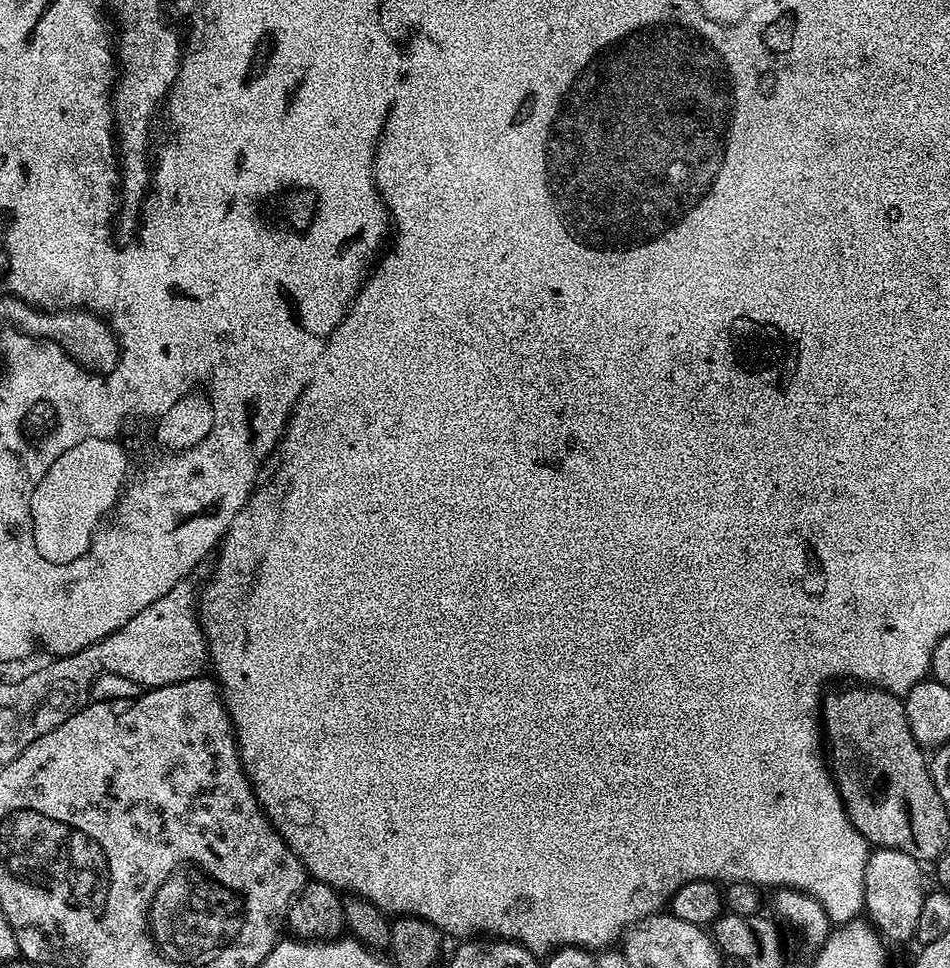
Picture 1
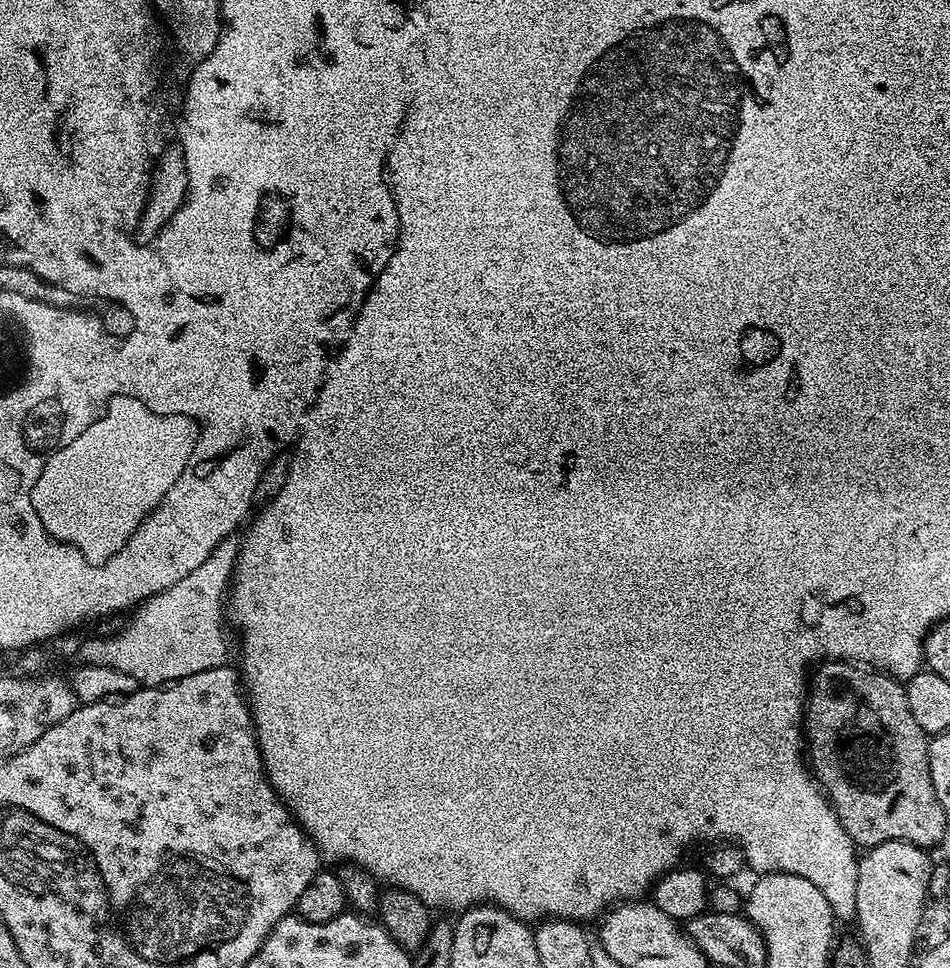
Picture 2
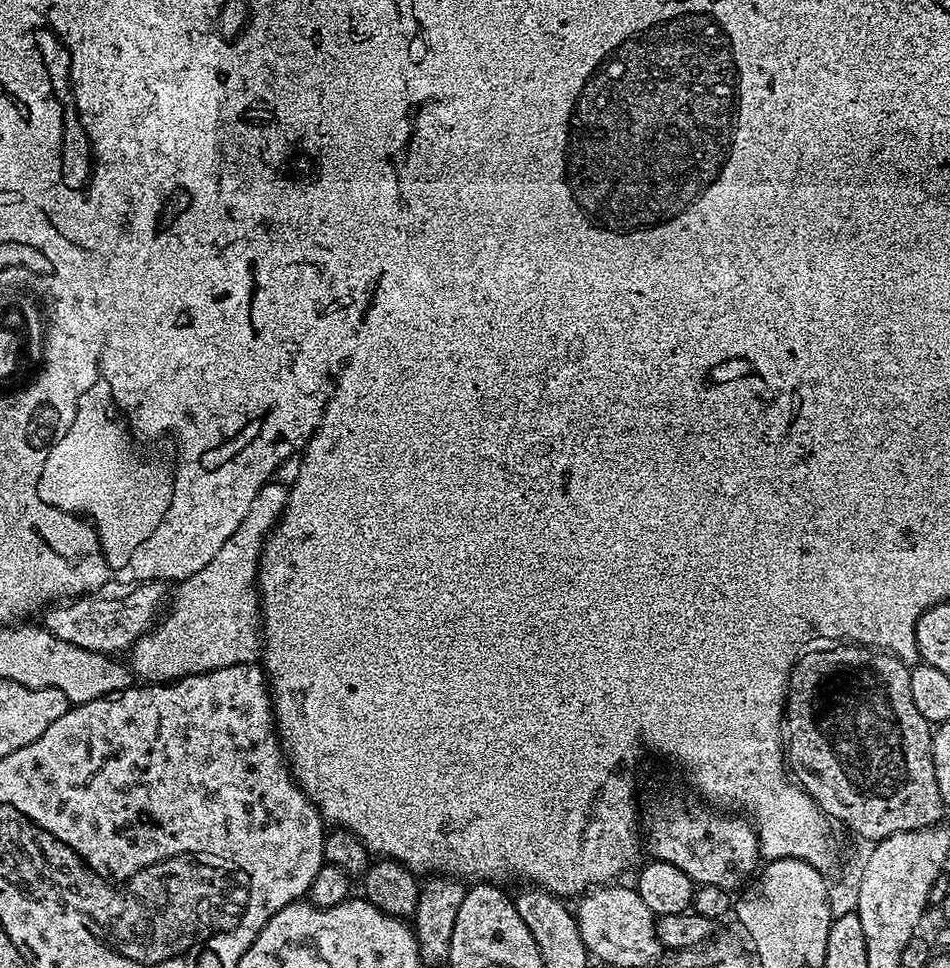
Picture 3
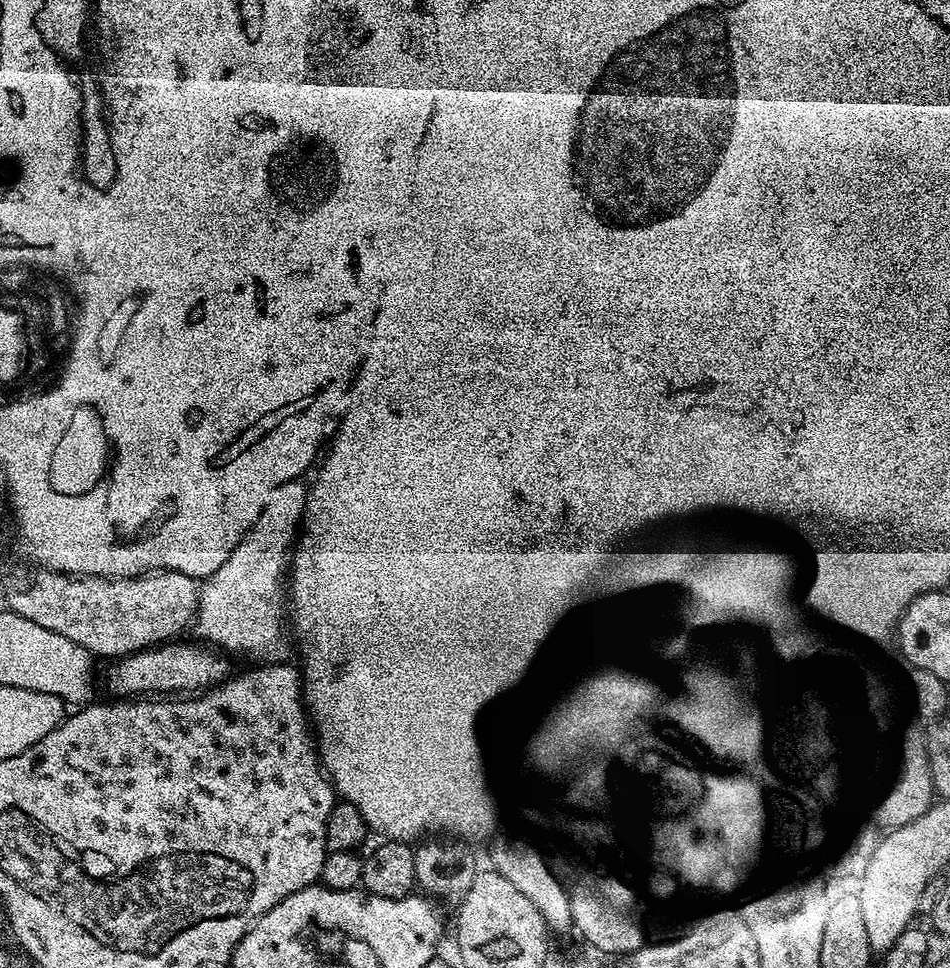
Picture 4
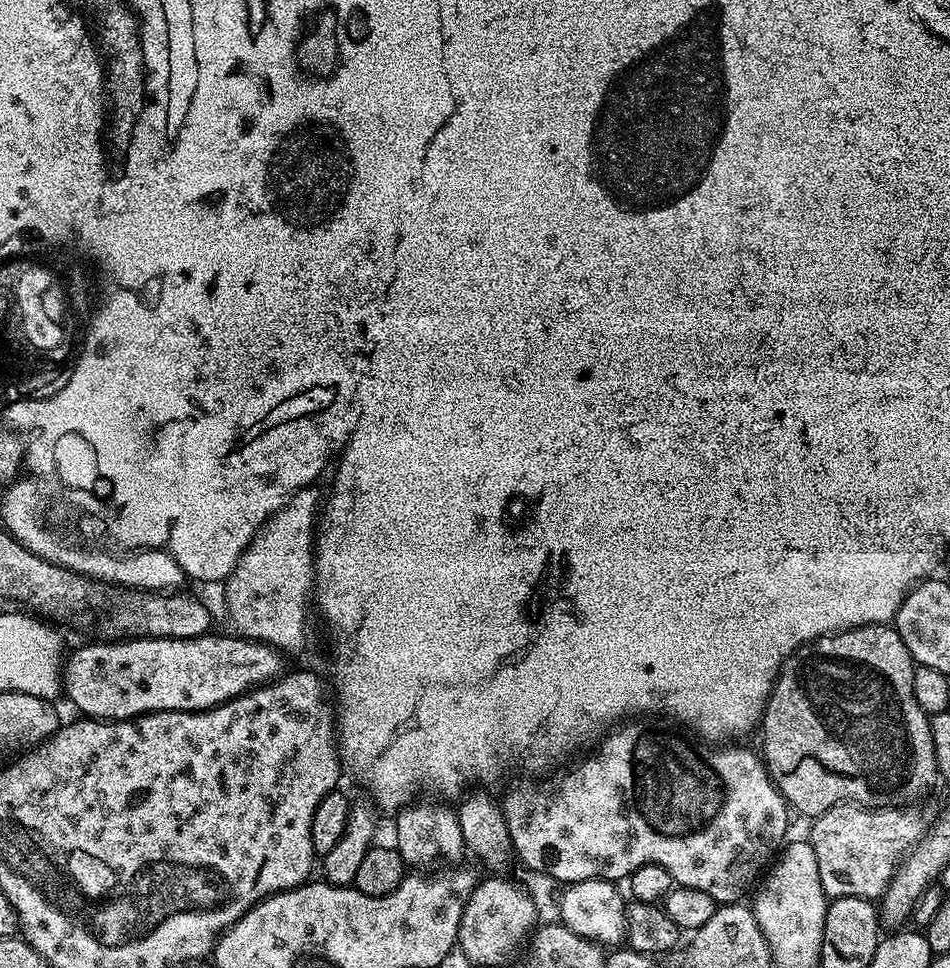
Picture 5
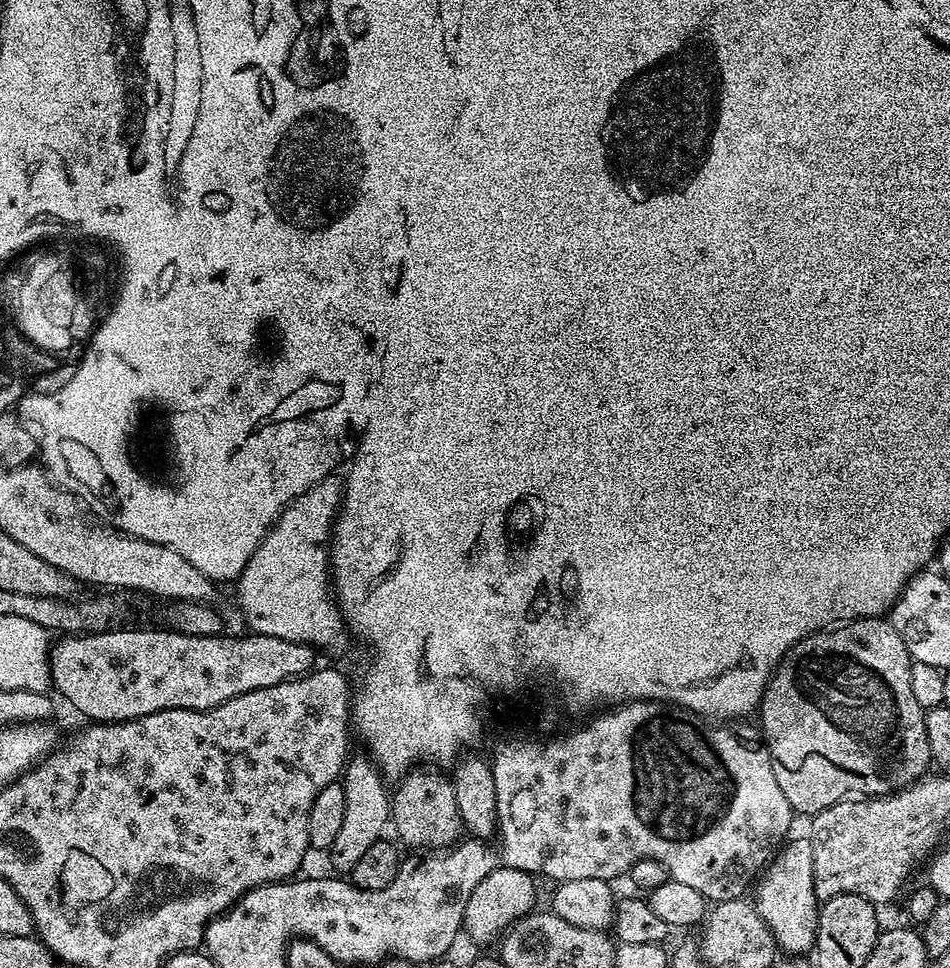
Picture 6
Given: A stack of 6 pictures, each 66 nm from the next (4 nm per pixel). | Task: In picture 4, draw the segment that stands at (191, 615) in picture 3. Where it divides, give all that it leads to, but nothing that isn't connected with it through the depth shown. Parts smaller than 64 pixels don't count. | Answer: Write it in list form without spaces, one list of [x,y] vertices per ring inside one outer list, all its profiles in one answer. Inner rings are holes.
[[[283,484],[270,494],[270,500],[258,514],[258,522],[240,539],[238,546],[199,585],[199,600],[196,606],[194,629],[201,641],[224,654],[249,656],[252,662],[284,662],[288,657],[286,636],[286,573],[290,568],[290,553],[298,539],[298,529],[304,518],[304,507],[308,501],[308,488],[300,484]]]

